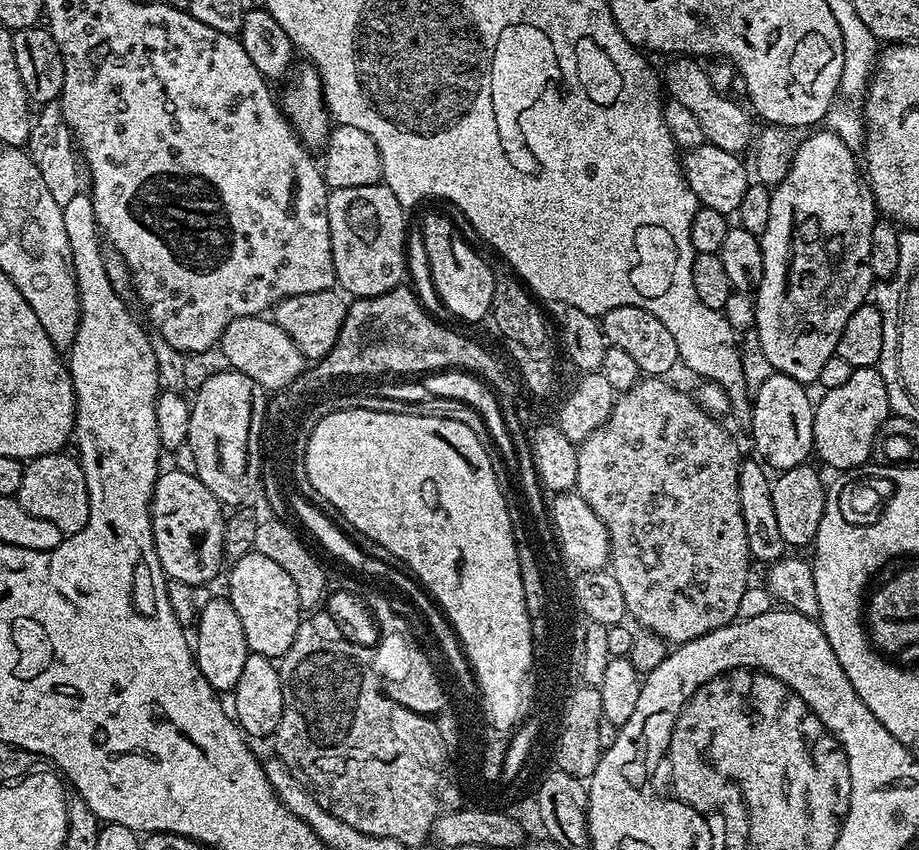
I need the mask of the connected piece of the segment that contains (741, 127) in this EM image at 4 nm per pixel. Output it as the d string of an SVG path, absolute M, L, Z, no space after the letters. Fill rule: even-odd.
M687 54L677 55L662 72L662 88L671 99L677 100L697 118L702 126L702 134L707 143L718 146L727 152L739 153L754 134L754 127L748 121L749 113L739 108L728 94L711 85L705 65L699 59ZM748 115L748 116L747 116ZM749 138L749 140L748 140Z

